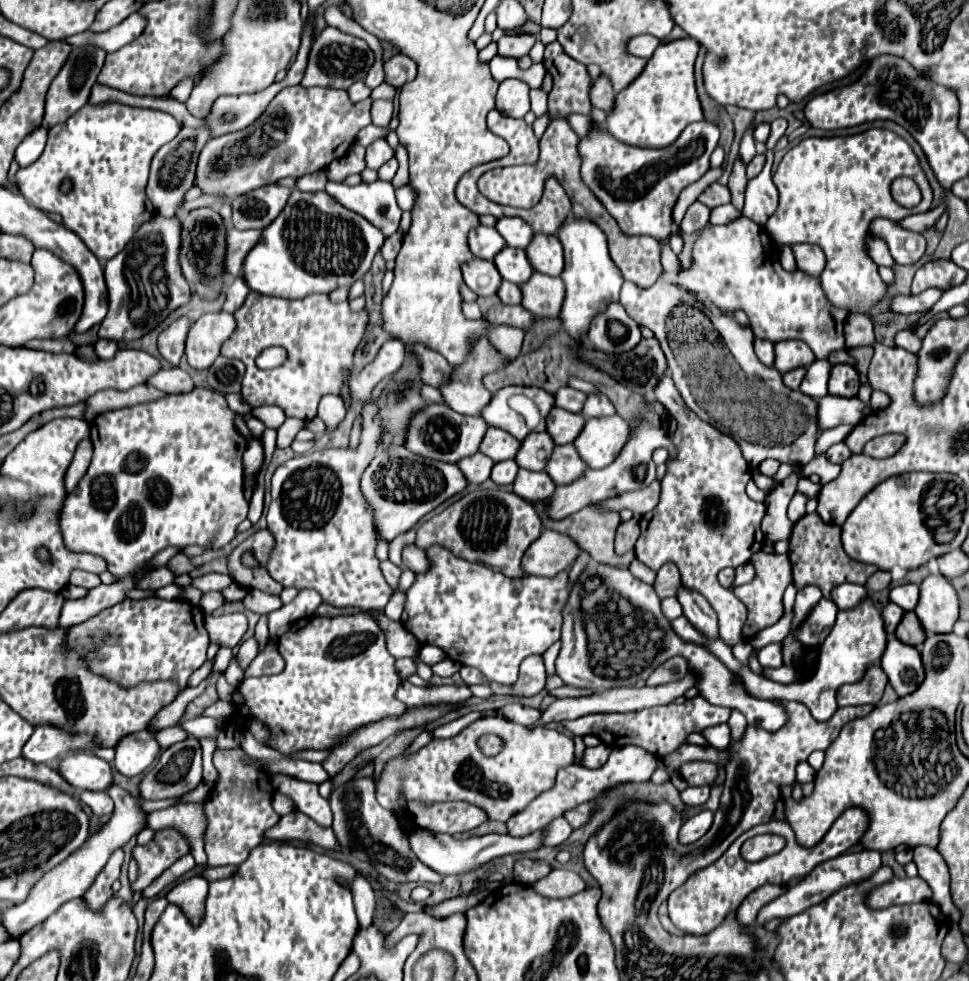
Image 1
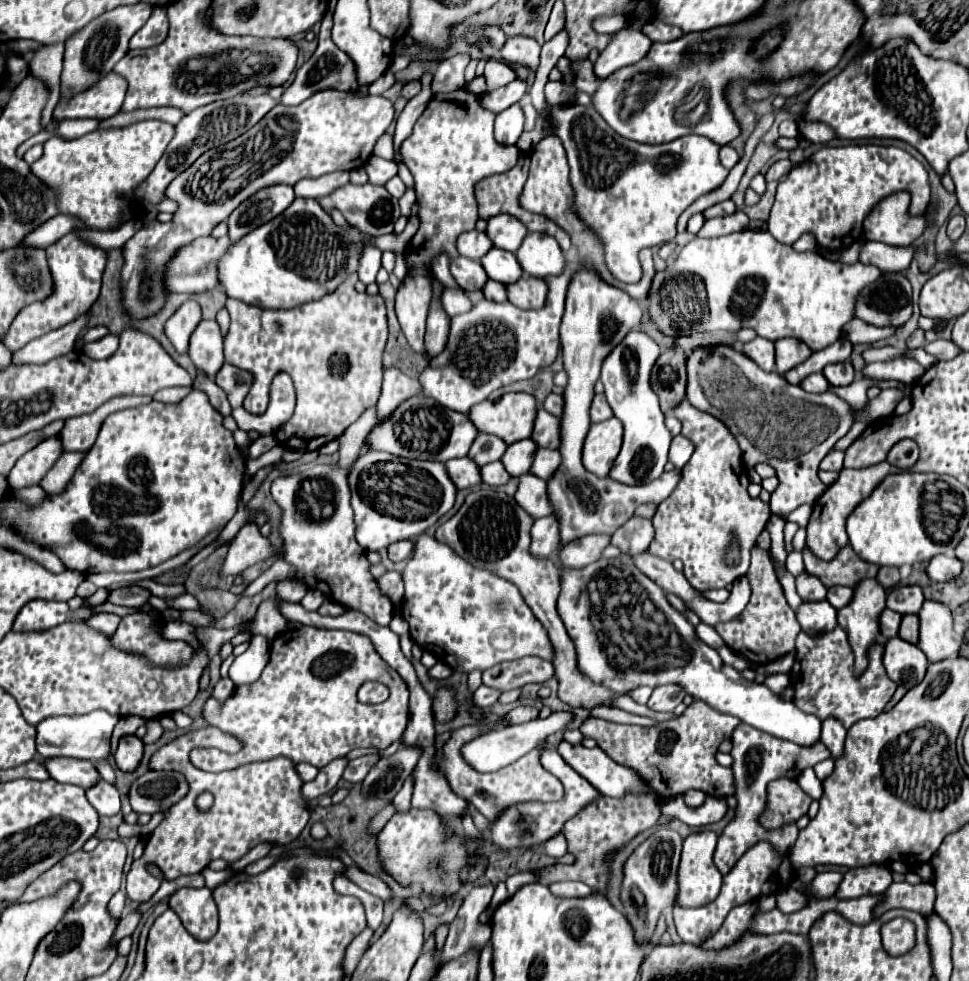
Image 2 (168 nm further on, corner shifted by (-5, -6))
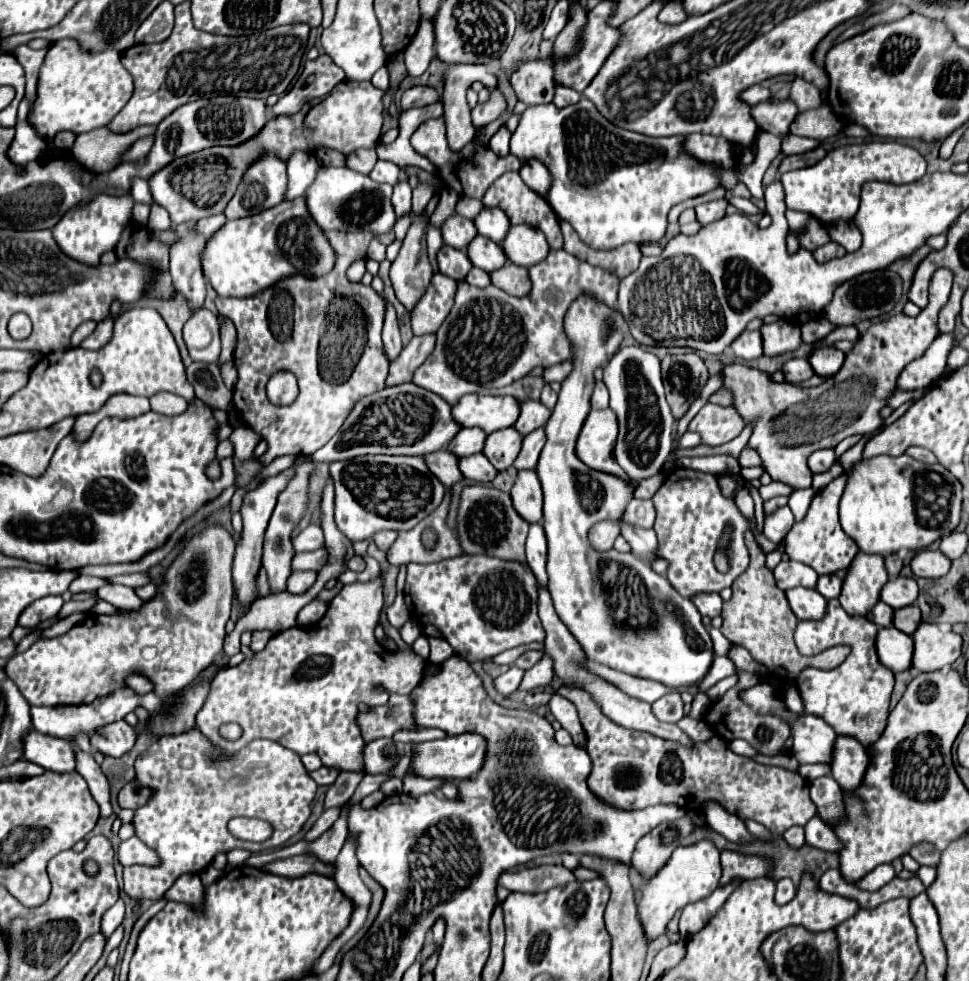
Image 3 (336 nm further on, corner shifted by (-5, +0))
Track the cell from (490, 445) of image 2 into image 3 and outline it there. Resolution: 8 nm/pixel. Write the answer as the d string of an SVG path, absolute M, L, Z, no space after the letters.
M462 428L458 432L458 436L454 436L454 440L450 440L450 444L446 448L454 456L462 458L462 456L470 456L470 454L482 452L484 440L486 440L486 432L482 432L480 428Z

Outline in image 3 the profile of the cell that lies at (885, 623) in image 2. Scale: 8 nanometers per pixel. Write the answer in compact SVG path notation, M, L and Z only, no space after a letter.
M878 602L878 604L868 612L868 620L874 622L876 626L880 626L880 628L886 628L886 626L892 626L892 614L894 614L894 610L892 610L888 604Z

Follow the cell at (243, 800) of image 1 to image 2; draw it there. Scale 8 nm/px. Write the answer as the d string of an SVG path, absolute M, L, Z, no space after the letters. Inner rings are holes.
M192 730L178 740L162 746L150 760L152 770L180 770L186 774L190 792L176 806L166 810L166 818L150 834L142 858L134 860L128 876L128 898L146 902L154 896L160 882L146 872L146 864L154 862L166 876L174 880L182 874L196 874L208 866L210 860L222 858L236 862L250 848L264 840L278 844L292 842L306 826L310 814L300 798L302 780L294 772L294 762L288 758L272 758L266 762L252 762L226 772L204 772L190 762L190 752L198 744L198 730ZM202 792L212 792L214 804L210 810L196 810L196 798Z

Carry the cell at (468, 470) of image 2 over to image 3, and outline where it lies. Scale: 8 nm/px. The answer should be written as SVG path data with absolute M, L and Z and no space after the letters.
M438 450L438 452L430 452L424 456L426 466L430 468L430 472L446 486L450 488L452 484L462 480L462 472L458 470L458 458L452 456L452 452L448 450Z

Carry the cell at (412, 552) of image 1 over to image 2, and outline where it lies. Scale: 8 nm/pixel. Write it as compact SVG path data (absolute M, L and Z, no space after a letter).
M410 540L394 542L388 548L388 556L390 556L392 562L404 562L404 560L410 558L410 554L412 554L412 542Z

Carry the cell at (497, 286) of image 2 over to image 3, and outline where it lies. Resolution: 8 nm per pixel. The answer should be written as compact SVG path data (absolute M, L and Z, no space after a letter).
M470 268L468 276L466 276L466 282L472 284L472 286L484 288L484 286L490 286L490 276L488 276L488 272L484 272L480 268Z

